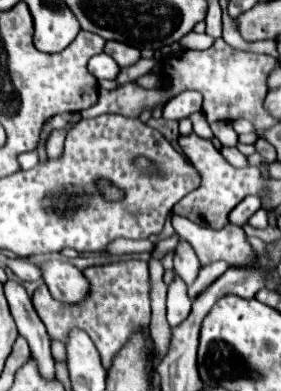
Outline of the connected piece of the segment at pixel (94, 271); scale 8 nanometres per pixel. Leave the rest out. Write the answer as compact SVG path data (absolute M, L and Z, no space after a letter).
M124 260L112 262L104 266L92 266L84 270L84 276L90 282L90 296L80 304L62 304L54 300L48 288L42 284L34 296L32 304L44 322L48 334L54 340L66 342L66 330L72 326L88 332L92 342L96 344L102 366L110 368L114 354L122 348L122 344L130 338L134 328L150 324L150 280L148 280L148 262L144 260Z

